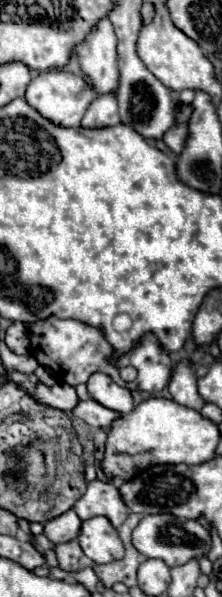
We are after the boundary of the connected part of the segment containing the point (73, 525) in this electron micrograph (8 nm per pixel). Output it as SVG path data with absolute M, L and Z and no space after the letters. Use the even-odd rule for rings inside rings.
M68 510L62 516L58 516L56 520L48 520L48 524L44 524L44 534L54 544L70 542L70 540L78 538L80 524L82 524L82 520L78 518L78 514L74 510Z

